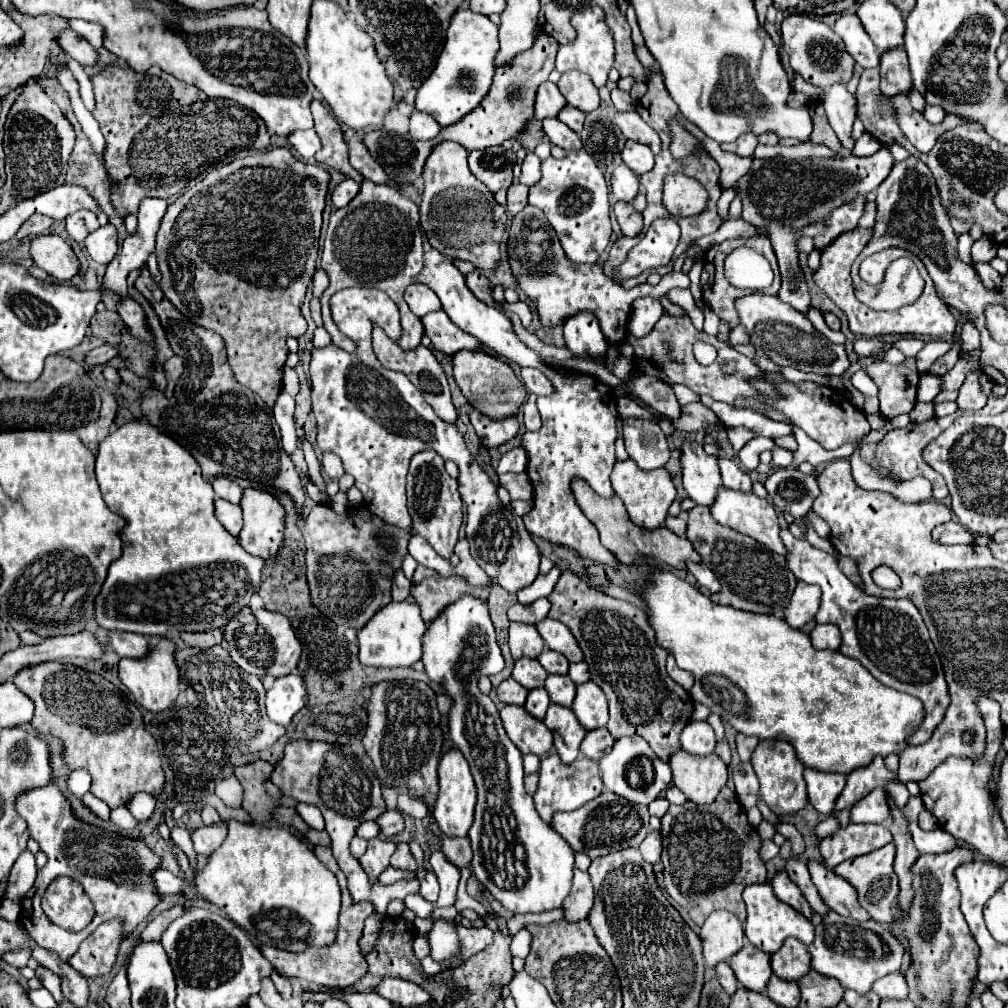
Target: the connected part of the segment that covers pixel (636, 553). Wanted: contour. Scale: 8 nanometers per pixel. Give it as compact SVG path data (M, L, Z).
M576 477L572 479L572 485L570 487L572 487L572 493L576 497L578 507L582 509L582 513L598 529L598 535L600 535L602 545L608 551L612 551L612 555L616 555L616 559L620 563L634 563L638 557L654 557L662 565L668 565L668 567L674 567L674 569L686 569L686 565L684 565L686 559L700 561L700 555L694 551L692 543L688 539L678 537L676 533L672 533L664 525L658 527L658 529L646 529L646 531L642 527L636 527L630 521L630 517L626 513L626 507L620 501L618 495L612 495L610 499L604 499L598 493L594 493L592 487L584 479L576 479Z

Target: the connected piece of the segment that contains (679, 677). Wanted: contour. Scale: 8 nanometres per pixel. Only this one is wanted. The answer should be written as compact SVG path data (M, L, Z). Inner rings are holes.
M670 655L668 661L666 661L666 669L668 669L668 675L670 675L680 687L684 687L686 691L692 689L692 685L694 685L694 677L692 677L690 672L682 670L680 667L676 667L672 655Z

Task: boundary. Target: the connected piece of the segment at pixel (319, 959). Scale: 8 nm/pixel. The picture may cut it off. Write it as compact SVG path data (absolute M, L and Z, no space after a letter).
M314 847L314 855L338 877L340 891L342 891L342 909L340 909L340 917L338 917L338 929L336 929L336 939L334 939L332 953L318 953L318 947L310 947L308 951L302 951L302 953L290 953L290 951L282 951L282 949L276 949L276 947L270 947L270 945L262 945L260 951L272 963L276 973L280 973L282 977L298 977L298 979L312 981L316 985L322 985L322 987L328 987L328 989L334 989L334 991L344 991L350 985L354 985L362 975L366 975L366 959L360 953L358 941L362 937L364 919L374 913L374 905L370 901L354 903L350 899L350 893L348 893L348 887L346 887L346 877L340 871L336 859L332 857L330 847Z

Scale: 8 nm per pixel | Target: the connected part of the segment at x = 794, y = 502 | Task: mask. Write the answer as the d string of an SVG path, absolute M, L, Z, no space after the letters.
M784 469L772 473L764 483L774 507L788 511L798 521L812 509L812 501L818 495L818 487L812 475L804 475L798 469Z

